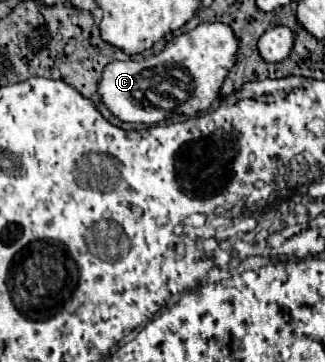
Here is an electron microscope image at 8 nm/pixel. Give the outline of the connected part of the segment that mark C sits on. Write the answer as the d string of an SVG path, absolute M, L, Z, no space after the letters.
M200 23L196 29L172 37L158 55L142 61L112 61L98 81L98 95L106 109L126 123L156 125L168 113L196 115L212 105L218 89L236 61L238 41L228 25Z

